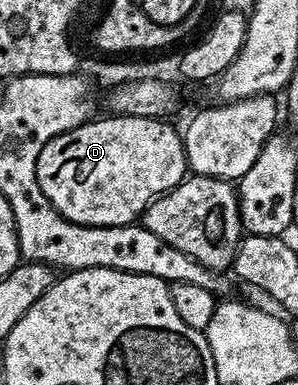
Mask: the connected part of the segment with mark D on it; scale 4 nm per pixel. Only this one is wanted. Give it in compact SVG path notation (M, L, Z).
M105 115L97 121L91 119L85 121L80 127L76 127L72 131L64 131L60 135L56 135L49 143L40 151L40 159L36 163L36 179L40 183L40 191L44 191L44 195L48 195L48 203L52 203L52 207L56 207L56 211L60 211L60 215L64 215L64 219L68 219L77 225L87 225L88 227L120 227L121 225L135 224L141 218L142 213L154 200L160 195L164 195L169 189L174 189L180 182L185 181L188 176L188 166L186 163L186 146L184 137L181 132L178 133L169 125L170 121L159 119L156 117L129 117L119 115Z

